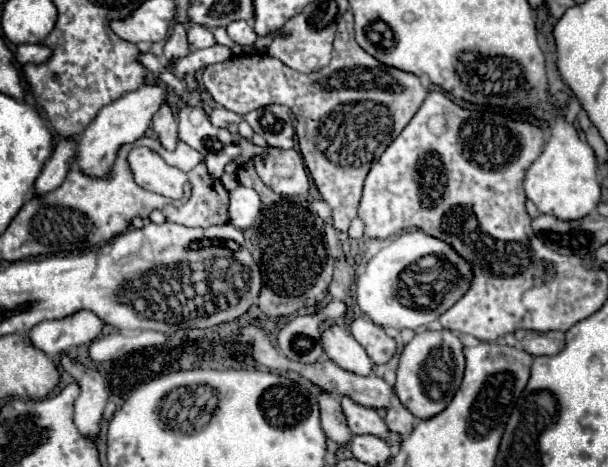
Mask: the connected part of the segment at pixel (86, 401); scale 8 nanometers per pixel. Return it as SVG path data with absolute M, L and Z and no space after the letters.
M66 352L60 354L60 366L80 384L80 396L74 406L74 422L78 430L88 438L96 438L100 432L102 410L108 400L104 378L100 372L90 370L82 362L70 358Z

